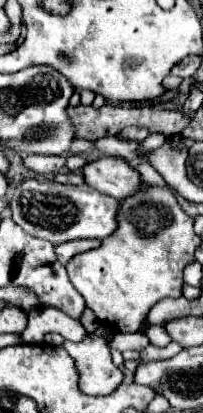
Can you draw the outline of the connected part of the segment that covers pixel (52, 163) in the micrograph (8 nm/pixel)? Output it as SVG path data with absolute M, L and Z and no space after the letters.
M29 155L23 159L23 165L33 173L59 173L65 167L65 157Z

